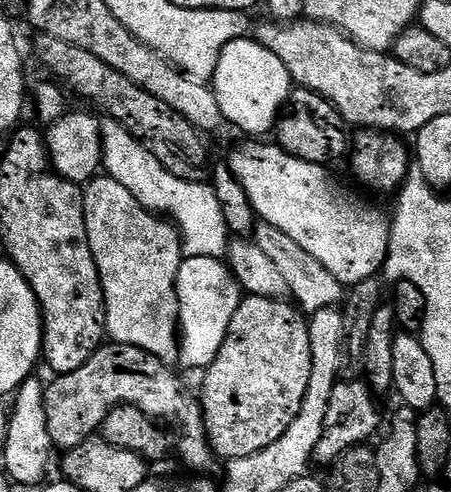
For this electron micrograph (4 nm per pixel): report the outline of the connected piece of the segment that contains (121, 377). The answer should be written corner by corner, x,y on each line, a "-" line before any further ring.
103,343
98,352
80,366
80,370
63,376
55,375
54,381
50,380
45,385
48,434
53,447
69,450
80,446
101,429
104,418
108,418
113,408
133,404
155,422
175,424
182,435
182,441
179,444
177,441
176,452
182,455
188,467
198,471
195,473
209,473
206,471
216,463
216,457
206,437
206,419
199,397
186,389
185,382
174,371
171,365
160,362
160,358
136,346

